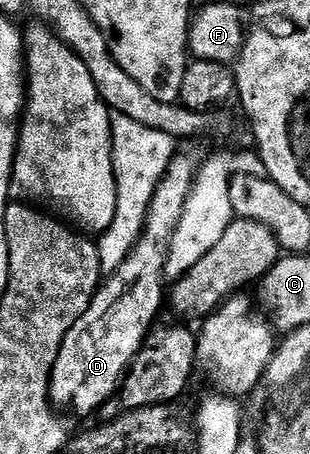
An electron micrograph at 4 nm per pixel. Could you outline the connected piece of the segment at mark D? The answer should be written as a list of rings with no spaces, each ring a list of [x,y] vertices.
[[[176,153],[149,204],[147,223],[143,225],[138,244],[131,249],[121,268],[110,271],[109,277],[93,296],[89,308],[85,308],[85,316],[81,316],[81,320],[69,328],[61,344],[61,352],[57,352],[57,360],[51,369],[52,406],[71,406],[75,414],[91,414],[118,395],[123,379],[131,368],[131,361],[147,341],[159,309],[162,306],[164,309],[163,269],[173,232],[177,232],[177,224],[181,224],[196,173],[197,161],[194,156]]]

